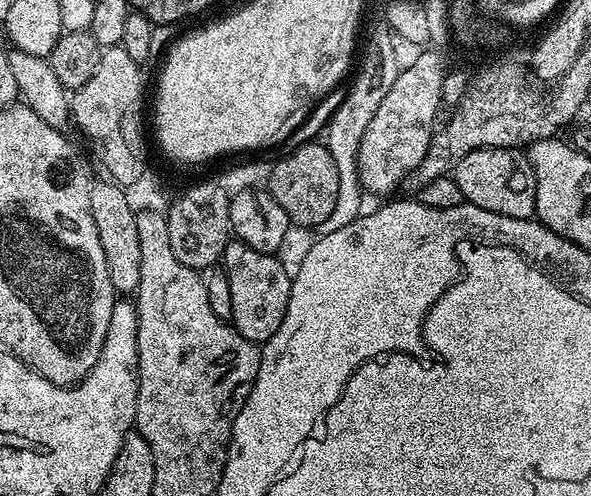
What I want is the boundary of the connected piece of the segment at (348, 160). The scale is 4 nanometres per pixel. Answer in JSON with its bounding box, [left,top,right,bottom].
[315,18,404,236]

